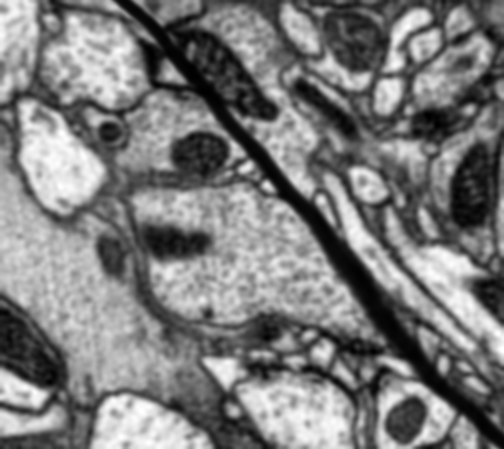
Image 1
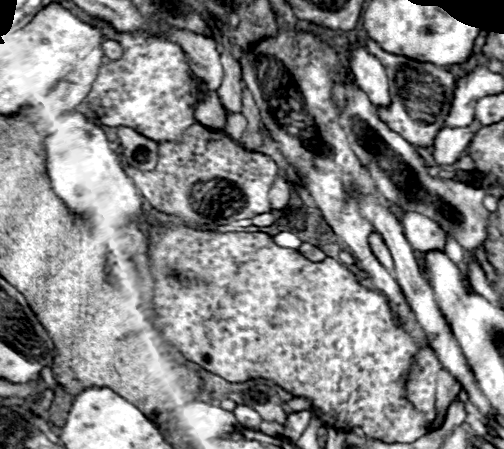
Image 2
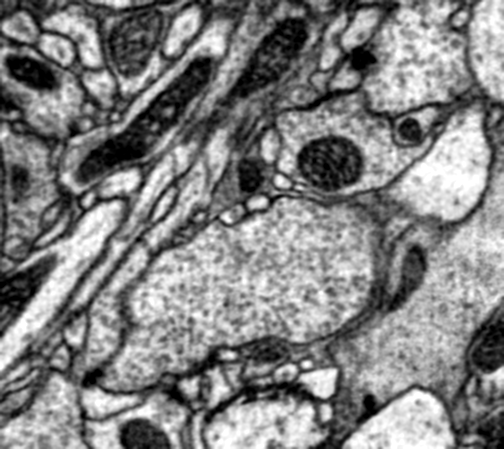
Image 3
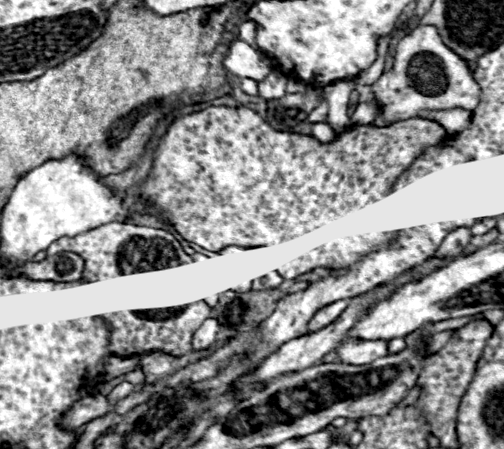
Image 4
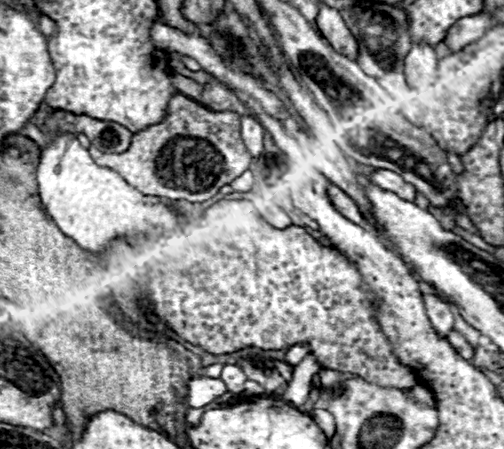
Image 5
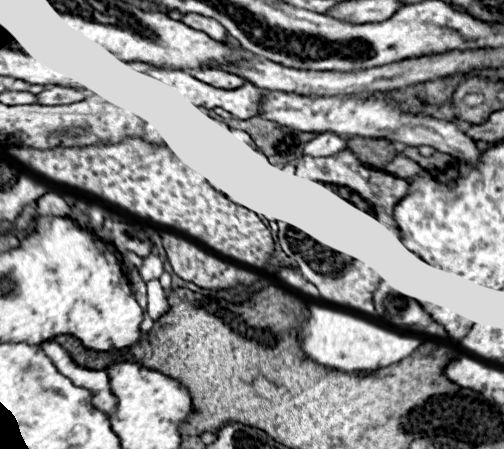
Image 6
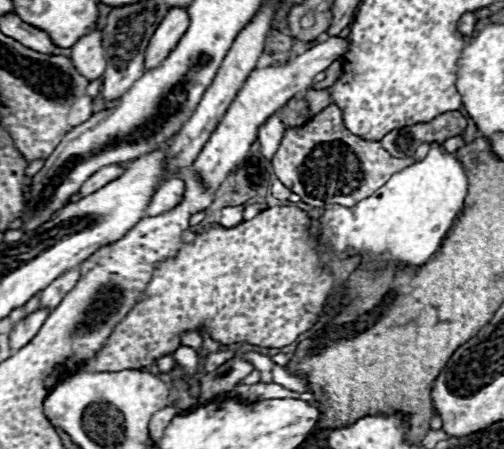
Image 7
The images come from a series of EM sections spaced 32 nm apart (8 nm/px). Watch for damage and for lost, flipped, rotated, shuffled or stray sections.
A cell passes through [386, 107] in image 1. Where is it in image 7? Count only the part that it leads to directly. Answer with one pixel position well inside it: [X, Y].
[88, 52]

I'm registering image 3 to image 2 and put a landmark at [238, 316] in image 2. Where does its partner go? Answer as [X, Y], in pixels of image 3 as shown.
[299, 285]

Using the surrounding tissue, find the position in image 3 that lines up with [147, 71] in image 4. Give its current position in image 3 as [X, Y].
[404, 335]

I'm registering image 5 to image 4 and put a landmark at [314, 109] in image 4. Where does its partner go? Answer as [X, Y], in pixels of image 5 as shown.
[279, 375]

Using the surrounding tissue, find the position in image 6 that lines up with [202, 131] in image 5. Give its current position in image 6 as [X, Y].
[355, 186]

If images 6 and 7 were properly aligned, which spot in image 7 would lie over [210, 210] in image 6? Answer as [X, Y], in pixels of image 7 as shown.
[246, 245]

